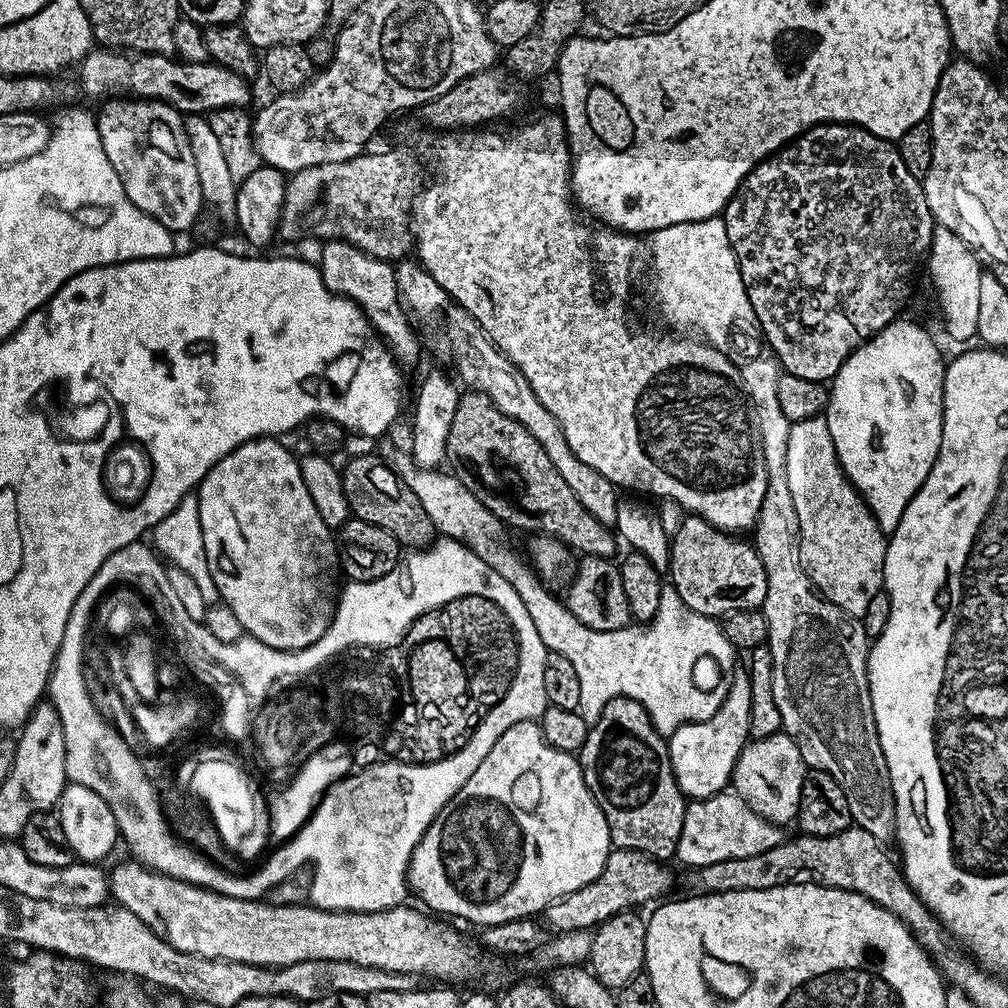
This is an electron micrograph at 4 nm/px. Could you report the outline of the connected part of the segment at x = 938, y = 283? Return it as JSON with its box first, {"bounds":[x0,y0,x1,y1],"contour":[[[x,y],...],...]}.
{"bounds":[926,225,984,342],"contour":[[[937,225],[933,229],[931,250],[926,264],[927,267],[930,266],[947,334],[956,342],[975,339],[979,315],[979,283],[984,271],[977,253],[950,229]]]}

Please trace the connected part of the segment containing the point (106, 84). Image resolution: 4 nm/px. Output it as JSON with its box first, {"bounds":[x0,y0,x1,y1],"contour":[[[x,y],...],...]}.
{"bounds":[78,46,249,114],"contour":[[[100,46],[80,61],[78,71],[80,71],[80,88],[92,100],[103,101],[105,98],[161,100],[181,114],[207,114],[220,108],[244,108],[248,100],[249,81],[215,62],[185,64],[183,60],[172,56],[147,54],[133,58],[123,50],[109,50]]]}

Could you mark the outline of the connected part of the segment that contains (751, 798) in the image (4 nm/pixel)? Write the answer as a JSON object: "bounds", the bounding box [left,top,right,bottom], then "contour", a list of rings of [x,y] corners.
{"bounds":[730,730,806,824],"contour":[[[781,730],[770,738],[750,739],[741,750],[732,772],[730,788],[740,799],[771,824],[792,824],[798,814],[798,802],[802,798],[802,782],[806,765],[794,738]]]}

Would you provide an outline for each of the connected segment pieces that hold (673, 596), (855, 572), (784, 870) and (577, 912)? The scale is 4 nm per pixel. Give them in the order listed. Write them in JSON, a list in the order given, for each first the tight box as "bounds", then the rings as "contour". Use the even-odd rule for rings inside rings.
[{"bounds":[386,448,738,738],"contour":[[[392,448],[386,452],[386,459],[389,464],[395,468],[396,472],[404,479],[406,486],[418,494],[418,502],[426,514],[430,514],[430,522],[437,530],[441,537],[448,537],[454,540],[460,540],[470,551],[482,558],[487,565],[498,570],[510,586],[518,593],[518,598],[522,598],[522,603],[526,605],[526,611],[530,613],[530,619],[533,620],[534,626],[538,629],[538,638],[548,647],[549,652],[562,654],[562,658],[567,658],[574,671],[578,674],[578,682],[582,685],[582,698],[578,709],[580,717],[588,725],[593,725],[603,712],[603,708],[612,699],[619,696],[625,696],[628,699],[640,701],[647,712],[651,713],[652,724],[660,734],[668,738],[676,728],[692,721],[710,720],[718,708],[722,706],[723,700],[727,698],[727,691],[730,690],[732,677],[738,671],[736,665],[737,649],[733,648],[731,642],[726,638],[723,627],[711,616],[700,616],[687,608],[680,596],[676,593],[676,587],[670,582],[665,583],[664,597],[660,599],[658,614],[653,620],[647,621],[643,626],[629,626],[622,630],[590,630],[569,610],[567,603],[560,600],[559,595],[553,594],[539,580],[539,577],[533,572],[529,563],[520,560],[519,556],[507,548],[496,538],[496,528],[501,527],[498,517],[470,490],[466,490],[463,482],[455,476],[444,470],[429,470],[420,468],[412,461],[411,455],[407,451],[399,452],[398,449]]]},{"bounds":[786,415,888,618],"contour":[[[823,415],[795,421],[789,427],[786,478],[790,478],[790,494],[794,498],[794,510],[798,510],[802,566],[812,580],[812,585],[821,596],[834,602],[834,606],[846,610],[846,614],[863,618],[866,605],[884,586],[884,559],[888,541],[886,533],[878,526],[874,514],[860,496],[860,491],[848,481],[848,475],[842,470],[834,450],[834,438],[830,438],[830,426]]]},{"bounds":[689,826,937,944],"contour":[[[855,826],[842,830],[842,834],[830,834],[829,836],[805,836],[796,834],[793,840],[785,839],[778,846],[766,850],[762,854],[754,854],[750,858],[738,858],[737,860],[723,860],[717,864],[711,864],[705,868],[695,869],[692,877],[689,878],[689,889],[699,890],[701,893],[729,892],[730,890],[766,890],[777,888],[783,884],[821,884],[827,888],[837,888],[847,892],[857,892],[870,902],[890,910],[900,921],[912,931],[919,944],[927,943],[926,936],[930,935],[934,926],[937,927],[937,920],[924,903],[921,902],[916,891],[908,885],[908,880],[902,873],[902,868],[895,859],[888,857],[885,845],[874,834]]]},{"bounds":[547,847,672,933],"contour":[[[613,847],[606,858],[606,866],[594,882],[566,894],[562,899],[554,901],[547,910],[547,927],[553,933],[575,932],[577,930],[595,929],[603,920],[608,920],[614,914],[625,910],[636,910],[639,904],[651,905],[659,901],[672,888],[672,872],[662,866],[653,856],[632,849]]]}]

